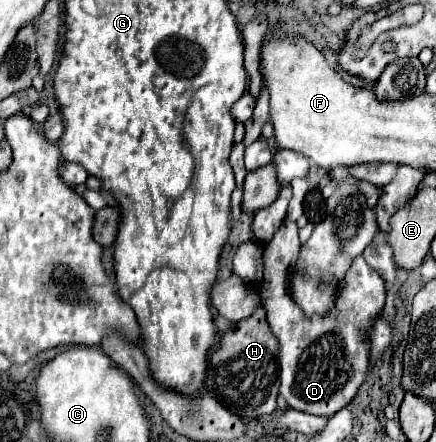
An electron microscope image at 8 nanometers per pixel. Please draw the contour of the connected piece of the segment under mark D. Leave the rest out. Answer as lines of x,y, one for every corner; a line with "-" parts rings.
284,221
280,231
264,247
266,269
261,284
261,297
267,321
274,337
280,341
280,395
292,409
332,417
346,407
358,393
368,373
368,347
364,345
364,329
368,321
378,317
386,303
384,279
368,267
364,257
356,257
338,287
336,309
328,317
304,317
300,307
290,301
288,277
300,253
298,227

